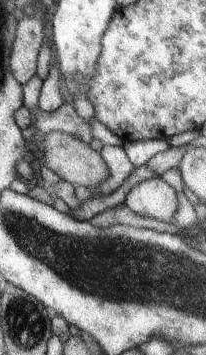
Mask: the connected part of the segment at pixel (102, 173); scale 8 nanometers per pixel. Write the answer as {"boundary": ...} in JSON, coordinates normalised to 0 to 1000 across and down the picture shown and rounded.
{"boundary":[[[243,369],[243,375],[214,377],[189,420],[204,428],[199,459],[272,487],[291,507],[325,510],[354,524],[398,521],[422,530],[447,527],[447,521],[471,524],[524,499],[524,470],[485,434],[364,383],[291,375],[291,369]]]}

